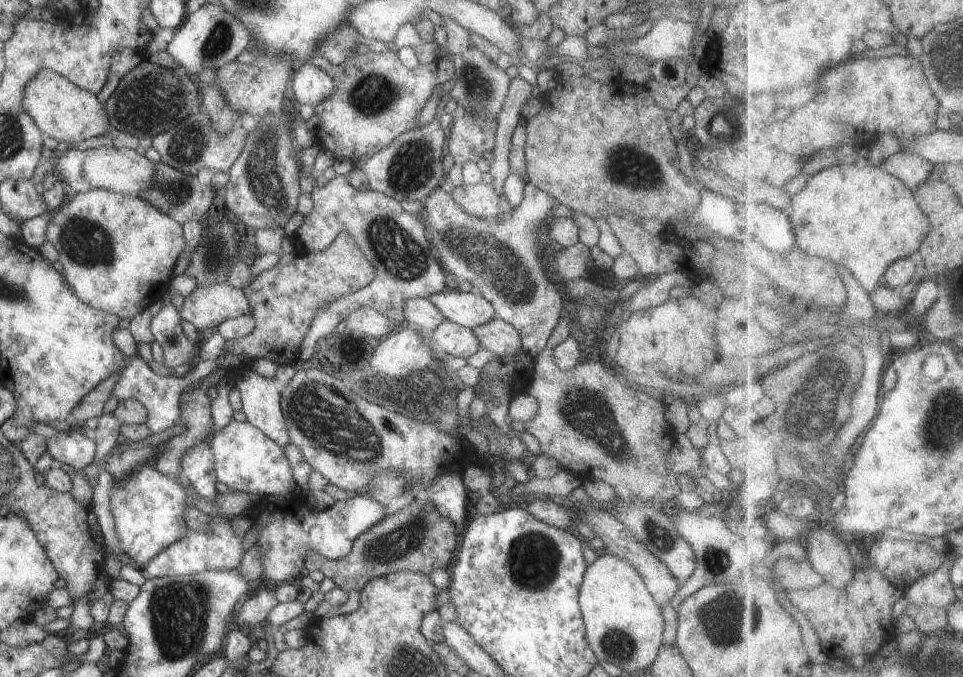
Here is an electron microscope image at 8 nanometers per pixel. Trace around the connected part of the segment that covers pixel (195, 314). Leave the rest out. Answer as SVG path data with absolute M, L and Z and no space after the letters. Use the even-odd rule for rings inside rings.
M226 282L198 285L179 309L181 320L190 322L198 331L216 329L222 322L247 313L251 313L251 307L243 290Z

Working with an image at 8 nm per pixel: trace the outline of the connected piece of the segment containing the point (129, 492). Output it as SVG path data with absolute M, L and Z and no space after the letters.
M142 466L128 478L116 481L111 491L111 504L121 552L128 554L138 568L146 567L154 556L186 535L184 515L186 505L195 506L192 500L178 477L162 475L152 466Z

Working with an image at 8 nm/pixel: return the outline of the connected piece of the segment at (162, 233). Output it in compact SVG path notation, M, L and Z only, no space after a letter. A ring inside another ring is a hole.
M88 189L82 193L71 194L66 203L56 212L51 212L51 218L47 225L47 232L45 240L51 242L54 248L60 255L60 264L62 264L62 272L64 272L64 279L70 286L75 296L79 298L83 304L87 306L105 311L106 313L114 314L120 320L125 318L134 319L140 312L143 312L154 302L159 302L168 294L171 280L174 278L174 266L179 254L185 248L185 241L183 238L182 224L176 223L176 220L170 218L166 214L157 210L152 204L144 201L138 196L124 195L121 193L112 193L105 189Z

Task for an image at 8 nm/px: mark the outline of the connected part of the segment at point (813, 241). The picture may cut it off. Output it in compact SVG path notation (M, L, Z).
M866 161L854 163L854 166L834 166L810 178L806 192L800 192L794 198L792 222L798 232L800 246L808 250L808 254L824 256L850 268L866 291L872 293L886 285L884 279L891 265L914 256L916 252L921 253L924 242L933 232L931 217L918 204L916 196L898 176Z

